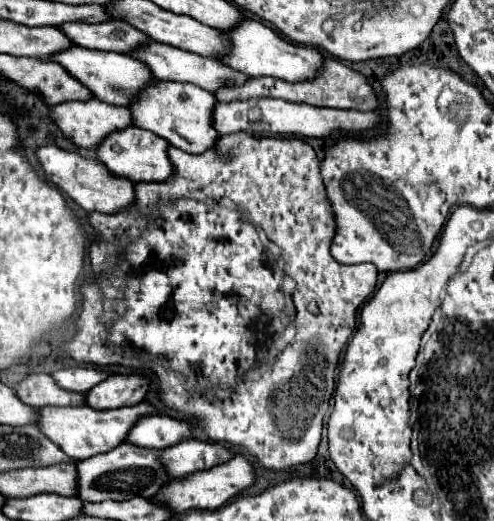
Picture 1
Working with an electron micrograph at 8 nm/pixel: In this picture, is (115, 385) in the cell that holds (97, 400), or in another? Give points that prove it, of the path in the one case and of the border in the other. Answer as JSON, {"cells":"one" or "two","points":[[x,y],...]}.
{"cells":"one","points":[[102,396]]}

